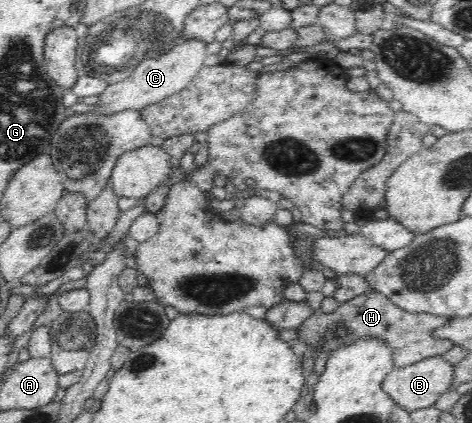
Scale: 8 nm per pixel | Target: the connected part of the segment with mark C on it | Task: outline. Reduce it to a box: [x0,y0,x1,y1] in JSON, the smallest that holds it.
[95,38,208,115]

